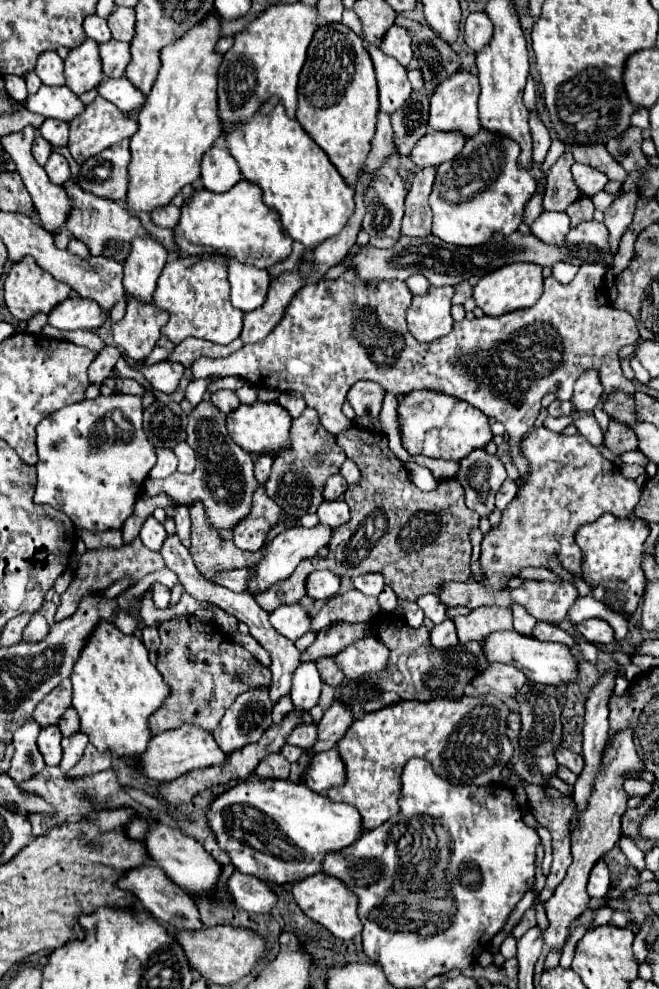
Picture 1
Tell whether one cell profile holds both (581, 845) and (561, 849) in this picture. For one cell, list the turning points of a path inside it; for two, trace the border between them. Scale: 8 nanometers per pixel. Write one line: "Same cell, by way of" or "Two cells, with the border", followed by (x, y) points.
Two cells, with the border (544, 903), (552, 897), (560, 882), (566, 877), (568, 868), (572, 863), (571, 833)

